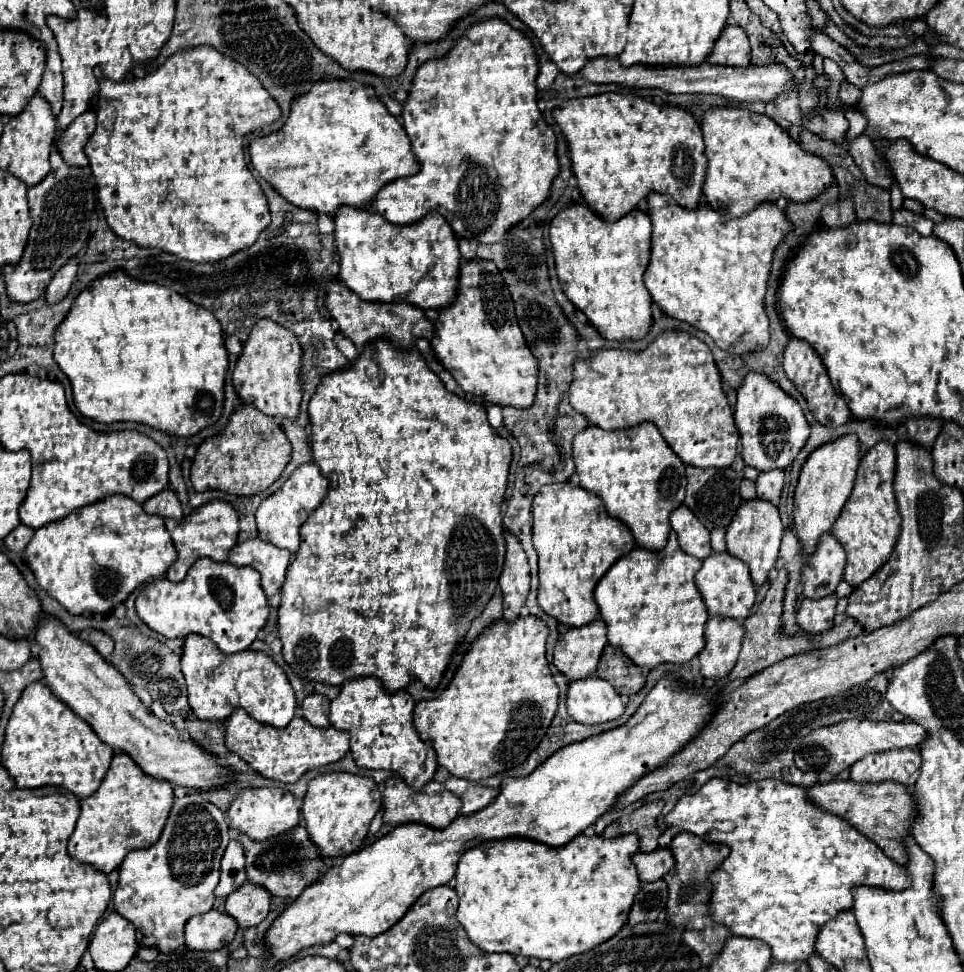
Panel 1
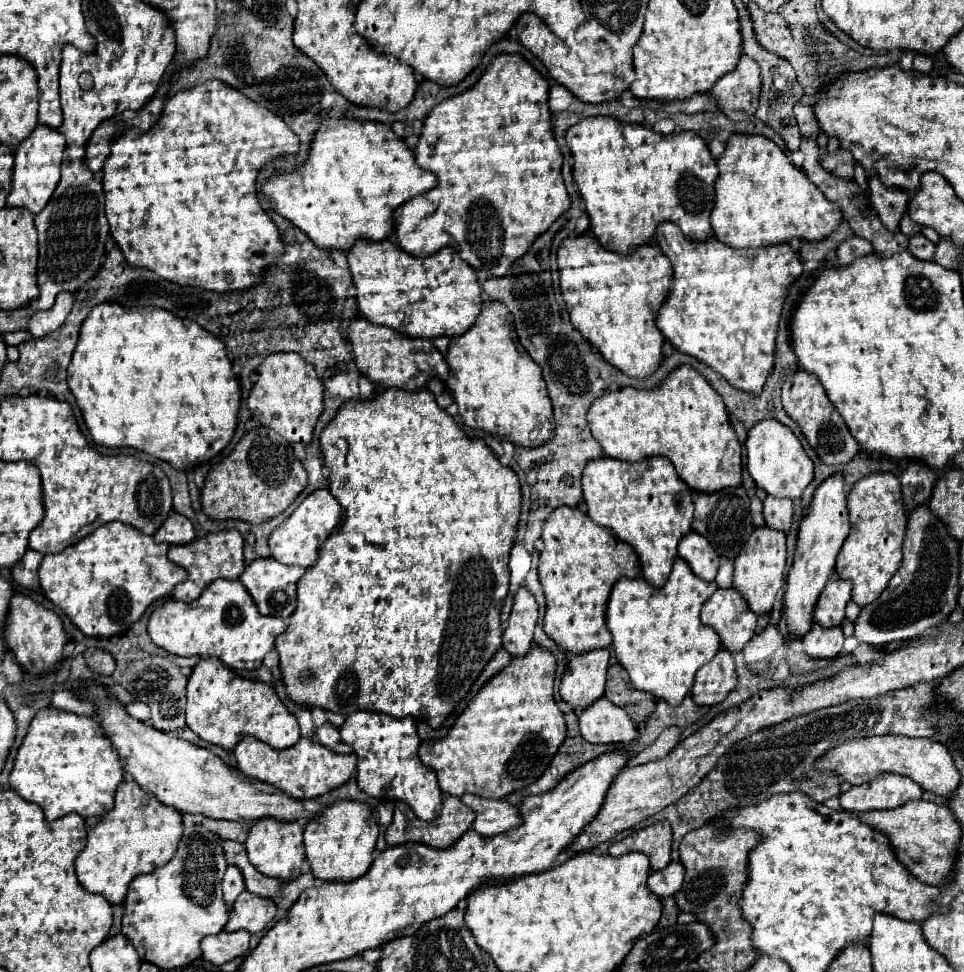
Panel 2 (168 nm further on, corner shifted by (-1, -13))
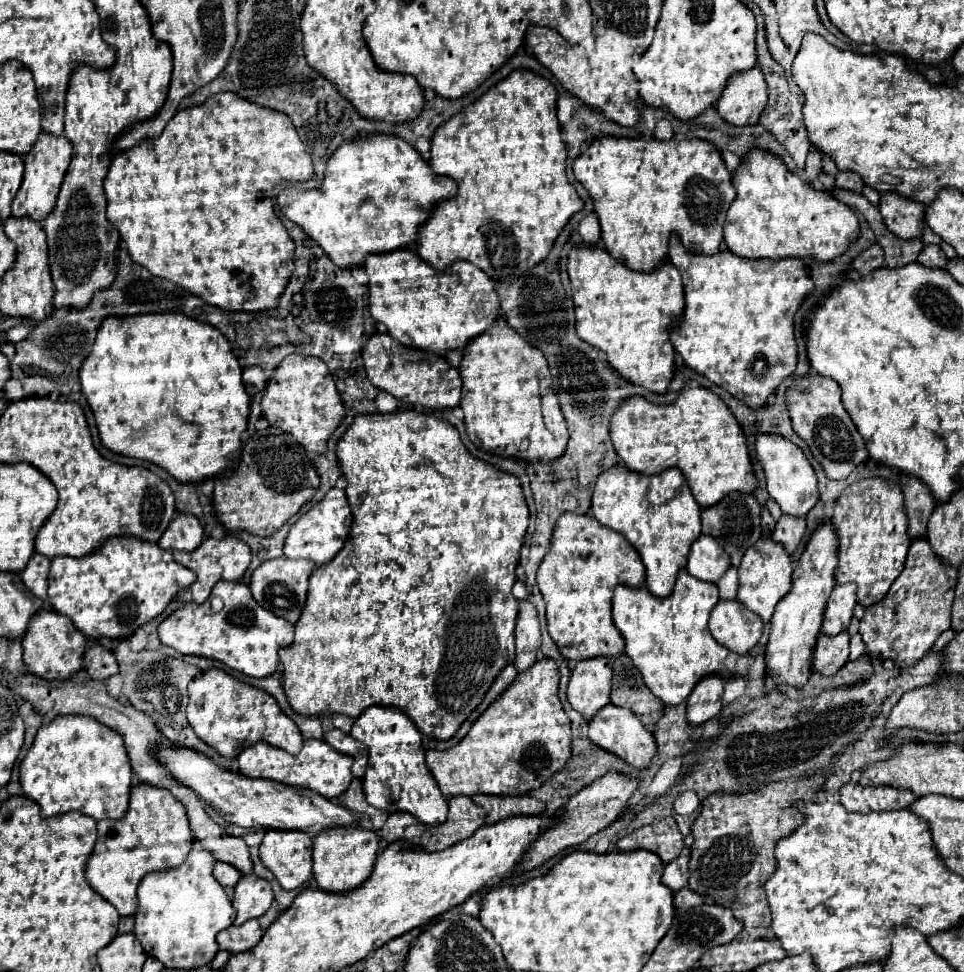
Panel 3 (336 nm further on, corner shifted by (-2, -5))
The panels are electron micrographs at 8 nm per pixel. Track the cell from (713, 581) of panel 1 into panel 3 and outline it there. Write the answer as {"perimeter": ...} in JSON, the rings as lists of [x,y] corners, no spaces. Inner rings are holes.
{"perimeter":[[[719,602],[709,620],[713,638],[735,654],[747,654],[763,634],[763,620],[739,602]]]}

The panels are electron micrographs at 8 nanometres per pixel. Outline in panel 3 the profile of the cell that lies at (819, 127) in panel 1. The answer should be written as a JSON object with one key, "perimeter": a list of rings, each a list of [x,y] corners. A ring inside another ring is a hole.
{"perimeter":[[[839,172],[839,176],[835,178],[835,186],[841,190],[851,190],[851,192],[861,194],[865,184],[859,178],[859,174],[855,174],[855,172]]]}

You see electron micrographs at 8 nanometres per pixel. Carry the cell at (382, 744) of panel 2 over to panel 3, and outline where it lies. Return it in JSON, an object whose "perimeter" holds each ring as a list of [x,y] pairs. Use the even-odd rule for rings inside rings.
{"perimeter":[[[371,706],[355,720],[351,736],[369,750],[369,766],[363,776],[363,790],[371,806],[389,814],[407,812],[415,816],[417,822],[427,826],[437,826],[447,820],[447,800],[443,800],[443,794],[425,764],[421,732],[401,710]]]}

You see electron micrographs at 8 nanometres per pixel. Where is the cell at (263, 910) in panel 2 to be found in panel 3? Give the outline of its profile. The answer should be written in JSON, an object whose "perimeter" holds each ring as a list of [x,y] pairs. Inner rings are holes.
{"perimeter":[[[255,874],[241,876],[235,894],[233,894],[233,908],[237,910],[235,924],[245,924],[251,918],[263,916],[269,906],[273,904],[273,890],[271,884]]]}

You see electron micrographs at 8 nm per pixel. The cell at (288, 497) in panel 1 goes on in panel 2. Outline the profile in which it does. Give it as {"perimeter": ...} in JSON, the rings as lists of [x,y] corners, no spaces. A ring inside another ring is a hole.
{"perimeter":[[[324,488],[324,490],[314,490],[308,494],[302,504],[270,534],[268,546],[272,552],[272,558],[282,562],[282,564],[296,564],[296,566],[312,566],[314,560],[318,558],[318,546],[332,534],[332,530],[340,524],[342,518],[342,508],[336,502],[336,498]]]}

